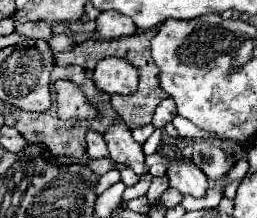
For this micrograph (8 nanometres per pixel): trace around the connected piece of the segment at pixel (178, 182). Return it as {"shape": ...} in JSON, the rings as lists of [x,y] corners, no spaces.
{"shape":[[[172,145],[160,147],[158,153],[170,157],[170,169],[166,171],[166,175],[170,177],[170,187],[176,187],[182,195],[206,197],[208,177],[200,169],[192,167],[192,163],[186,159],[176,161],[176,151]]]}

